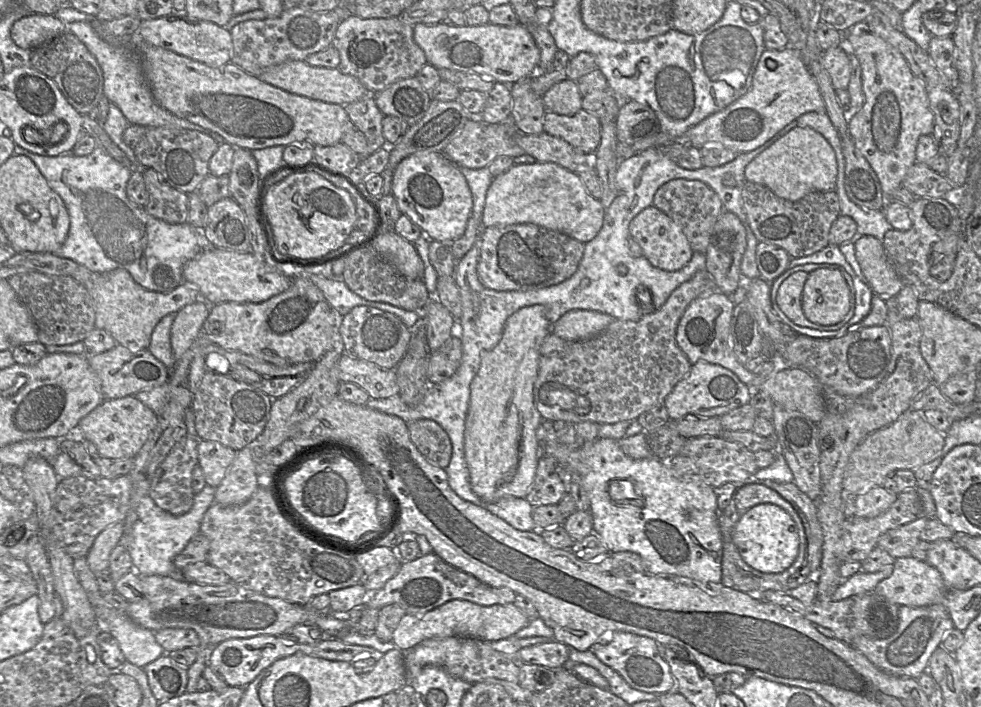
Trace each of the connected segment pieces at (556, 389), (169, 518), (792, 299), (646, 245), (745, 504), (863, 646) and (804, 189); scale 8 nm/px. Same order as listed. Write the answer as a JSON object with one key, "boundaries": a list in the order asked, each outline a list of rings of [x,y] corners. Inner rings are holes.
{"boundaries":[[[[703,269],[677,287],[658,311],[647,313],[637,321],[614,320],[599,334],[580,341],[565,340],[549,333],[540,348],[538,376],[534,384],[534,402],[543,420],[563,420],[569,424],[584,421],[614,424],[636,420],[649,408],[664,403],[692,366],[676,341],[678,323],[693,300],[714,292],[720,292],[717,284]]],[[[205,487],[194,495],[191,509],[183,515],[172,515],[159,508],[147,494],[136,507],[137,519],[126,530],[122,543],[133,562],[134,571],[140,576],[170,576],[177,580],[185,580],[181,570],[174,565],[174,558],[186,547],[190,539],[200,532],[205,512],[214,503],[216,488]]],[[[797,271],[795,273],[792,273],[789,277],[787,277],[780,285],[778,292],[777,292],[777,297],[776,297],[776,301],[777,304],[779,306],[779,308],[782,310],[782,312],[796,325],[798,326],[802,326],[802,327],[808,327],[808,328],[812,328],[812,329],[816,329],[819,331],[835,331],[835,330],[839,330],[840,328],[843,327],[843,325],[845,325],[845,323],[847,323],[852,316],[854,315],[854,311],[855,308],[852,308],[852,302],[850,302],[850,308],[848,310],[848,312],[846,313],[846,315],[844,316],[844,318],[842,319],[842,321],[840,321],[837,324],[834,325],[820,325],[820,324],[816,324],[813,323],[811,321],[809,321],[802,310],[802,292],[804,289],[804,284],[807,280],[808,277],[807,272],[805,271]]],[[[649,206],[636,215],[629,224],[629,234],[642,248],[643,256],[655,267],[678,271],[691,260],[694,251],[681,227],[655,206]]],[[[748,483],[738,488],[734,494],[734,499],[740,516],[758,504],[770,503],[787,512],[796,523],[798,530],[804,530],[801,517],[796,508],[775,490],[763,484]]],[[[940,604],[923,607],[900,606],[898,626],[888,638],[877,639],[859,636],[853,639],[851,646],[861,652],[877,668],[900,678],[916,679],[927,672],[933,652],[941,646],[944,636],[954,628],[947,609]]],[[[797,126],[762,151],[746,166],[745,179],[769,188],[780,198],[798,201],[811,192],[835,190],[836,154],[822,134],[811,127]]]]}

